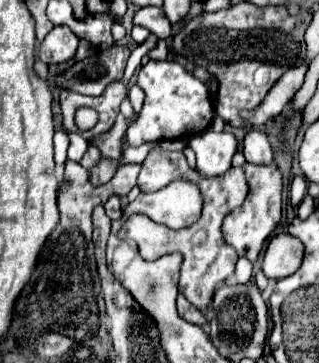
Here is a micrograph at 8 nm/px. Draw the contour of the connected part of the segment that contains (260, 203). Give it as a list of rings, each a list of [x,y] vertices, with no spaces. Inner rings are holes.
[[[246,163],[244,171],[246,171],[248,185],[250,185],[250,193],[248,193],[246,201],[224,219],[222,233],[224,233],[224,239],[236,249],[236,253],[240,257],[256,261],[262,247],[264,247],[264,243],[266,243],[266,239],[270,237],[270,233],[280,223],[280,213],[282,213],[282,175],[280,175],[280,171],[278,171],[278,167],[274,163],[270,163],[268,167],[256,167],[256,165]]]

